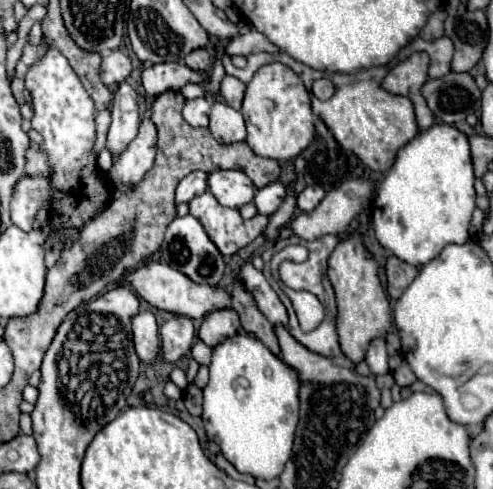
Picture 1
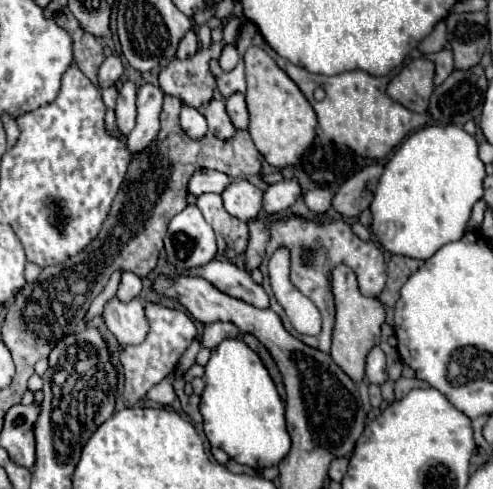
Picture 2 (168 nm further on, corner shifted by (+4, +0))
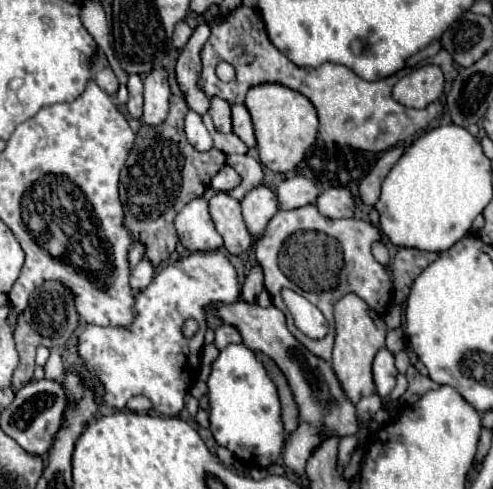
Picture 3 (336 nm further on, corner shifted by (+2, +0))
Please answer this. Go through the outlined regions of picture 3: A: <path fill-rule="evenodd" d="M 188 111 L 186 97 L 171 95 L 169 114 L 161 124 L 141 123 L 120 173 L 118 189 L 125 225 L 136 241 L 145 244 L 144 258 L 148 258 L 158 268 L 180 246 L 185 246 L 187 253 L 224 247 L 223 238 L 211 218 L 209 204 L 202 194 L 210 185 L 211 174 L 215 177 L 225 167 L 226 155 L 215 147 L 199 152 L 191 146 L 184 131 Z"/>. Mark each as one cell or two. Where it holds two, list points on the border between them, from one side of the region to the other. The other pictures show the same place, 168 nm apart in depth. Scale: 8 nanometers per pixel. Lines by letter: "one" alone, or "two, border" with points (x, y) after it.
A: two, border (201, 197), (198, 196), (191, 199), (174, 217), (173, 224), (179, 246)

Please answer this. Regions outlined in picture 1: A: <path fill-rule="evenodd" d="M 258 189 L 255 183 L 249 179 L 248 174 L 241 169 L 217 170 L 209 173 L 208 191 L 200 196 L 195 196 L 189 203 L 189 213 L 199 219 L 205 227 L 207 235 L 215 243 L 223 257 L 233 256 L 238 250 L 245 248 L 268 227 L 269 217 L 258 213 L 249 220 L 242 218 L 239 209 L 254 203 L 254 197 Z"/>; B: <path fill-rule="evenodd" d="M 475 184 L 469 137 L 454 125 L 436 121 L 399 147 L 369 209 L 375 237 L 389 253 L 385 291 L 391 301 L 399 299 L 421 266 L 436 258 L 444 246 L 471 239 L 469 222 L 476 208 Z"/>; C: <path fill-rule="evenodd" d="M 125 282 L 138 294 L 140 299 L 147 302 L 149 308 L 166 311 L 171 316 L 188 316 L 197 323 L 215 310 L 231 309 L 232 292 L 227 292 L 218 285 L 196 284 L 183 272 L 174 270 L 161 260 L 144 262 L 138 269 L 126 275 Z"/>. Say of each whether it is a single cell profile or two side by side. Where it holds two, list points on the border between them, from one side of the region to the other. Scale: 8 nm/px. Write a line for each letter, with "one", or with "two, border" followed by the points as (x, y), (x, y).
A: two, border (207, 191), (222, 205), (238, 209)
B: two, border (389, 254), (394, 254), (419, 268)
C: one

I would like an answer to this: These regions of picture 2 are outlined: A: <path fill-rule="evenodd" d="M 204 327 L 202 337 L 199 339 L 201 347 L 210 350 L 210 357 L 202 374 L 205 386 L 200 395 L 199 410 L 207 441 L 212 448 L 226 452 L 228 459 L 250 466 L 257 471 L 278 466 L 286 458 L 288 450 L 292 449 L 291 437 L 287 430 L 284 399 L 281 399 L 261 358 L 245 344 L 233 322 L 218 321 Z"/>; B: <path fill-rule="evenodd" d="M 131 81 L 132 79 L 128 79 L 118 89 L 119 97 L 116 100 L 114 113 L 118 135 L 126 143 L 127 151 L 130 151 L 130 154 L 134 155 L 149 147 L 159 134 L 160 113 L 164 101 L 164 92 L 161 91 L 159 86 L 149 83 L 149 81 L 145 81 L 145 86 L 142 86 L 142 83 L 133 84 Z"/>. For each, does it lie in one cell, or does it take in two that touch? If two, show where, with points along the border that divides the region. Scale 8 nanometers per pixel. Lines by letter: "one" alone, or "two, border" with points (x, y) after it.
A: two, border (240, 336), (226, 337), (210, 351)
B: two, border (139, 84), (135, 96), (135, 125), (123, 138)

